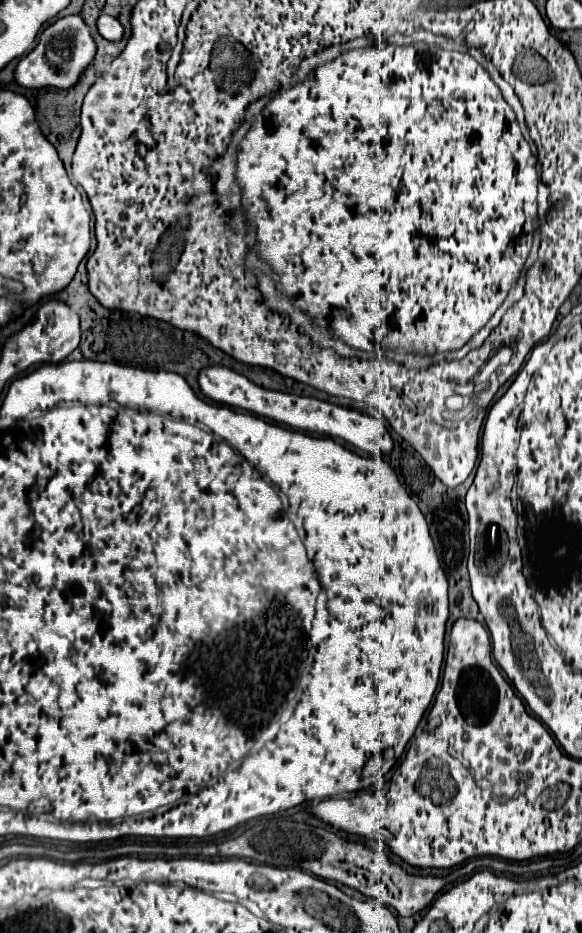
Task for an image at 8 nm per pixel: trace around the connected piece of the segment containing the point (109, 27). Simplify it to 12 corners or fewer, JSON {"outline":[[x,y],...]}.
{"outline":[[107,14],[97,18],[97,30],[105,40],[119,40],[123,26]]}

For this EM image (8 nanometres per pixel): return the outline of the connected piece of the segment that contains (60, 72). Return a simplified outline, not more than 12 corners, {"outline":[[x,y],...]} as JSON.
{"outline":[[63,16],[19,60],[25,88],[69,88],[93,62],[83,18]]}

